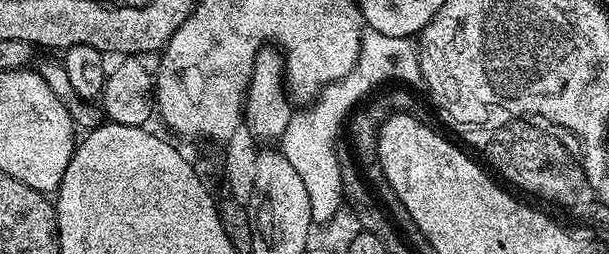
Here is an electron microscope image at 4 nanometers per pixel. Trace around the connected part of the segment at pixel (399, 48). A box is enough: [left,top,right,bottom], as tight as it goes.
[281,28,423,224]

